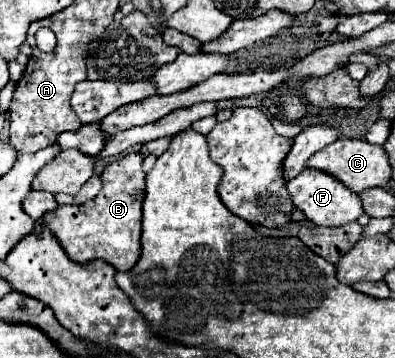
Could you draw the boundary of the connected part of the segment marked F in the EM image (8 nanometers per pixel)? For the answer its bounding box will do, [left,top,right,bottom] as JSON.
[287,168,363,226]

